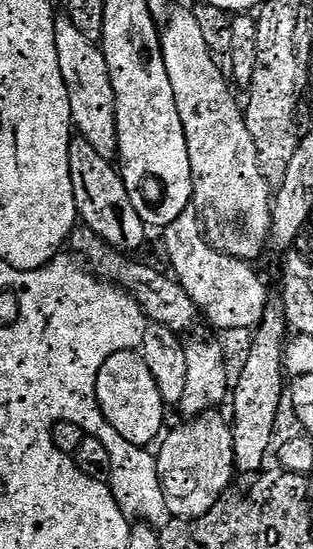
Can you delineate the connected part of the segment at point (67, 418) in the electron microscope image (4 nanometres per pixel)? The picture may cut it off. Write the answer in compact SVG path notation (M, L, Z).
M89 386L89 390L85 390L85 398L89 398L89 402L61 402L65 410L61 410L57 418L53 418L53 426L61 421L69 422L81 428L86 437L99 440L109 454L110 472L107 484L125 517L152 525L157 530L164 529L168 523L174 521L174 517L167 507L166 497L163 496L156 455L144 446L131 444L107 422L99 408L97 386Z

